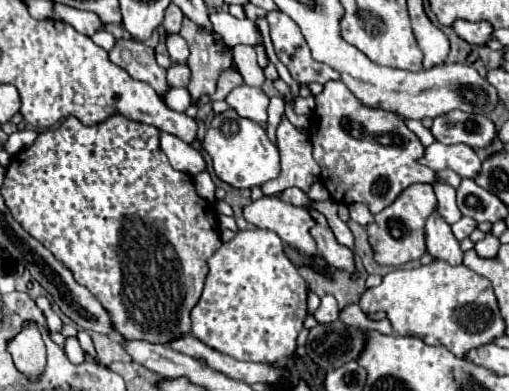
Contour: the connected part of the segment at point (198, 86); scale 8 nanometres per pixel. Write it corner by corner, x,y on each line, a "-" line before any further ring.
189,18
183,20
183,28
179,34
191,48
191,56
187,62
187,66
191,68
191,82
187,86
191,92
191,100
195,102
203,94
213,96
219,74
231,68
231,50
225,48
219,34
209,34

